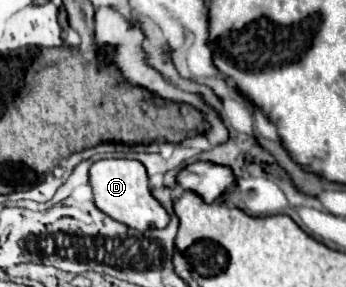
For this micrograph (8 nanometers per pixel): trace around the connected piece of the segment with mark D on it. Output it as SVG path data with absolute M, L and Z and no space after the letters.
M112 158L94 162L90 168L90 184L94 188L94 202L96 206L112 216L114 220L132 226L140 232L150 228L166 228L170 222L170 214L166 208L154 198L148 184L148 172L142 162L128 160L128 158Z

